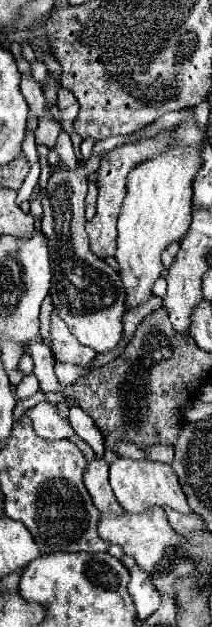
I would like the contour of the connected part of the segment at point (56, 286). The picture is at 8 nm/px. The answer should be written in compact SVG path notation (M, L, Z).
M91 155L85 163L81 163L73 171L61 171L53 169L49 185L43 195L43 221L41 221L41 231L47 237L49 243L49 259L51 259L51 289L49 295L53 299L53 307L59 311L59 317L67 323L75 339L97 353L107 353L111 351L119 339L121 339L121 317L125 313L125 289L121 287L121 277L113 267L109 267L103 259L99 259L91 249L89 249L89 235L85 231L85 215L83 215L83 203L85 203L85 193L87 193L87 175L97 169L101 155Z

